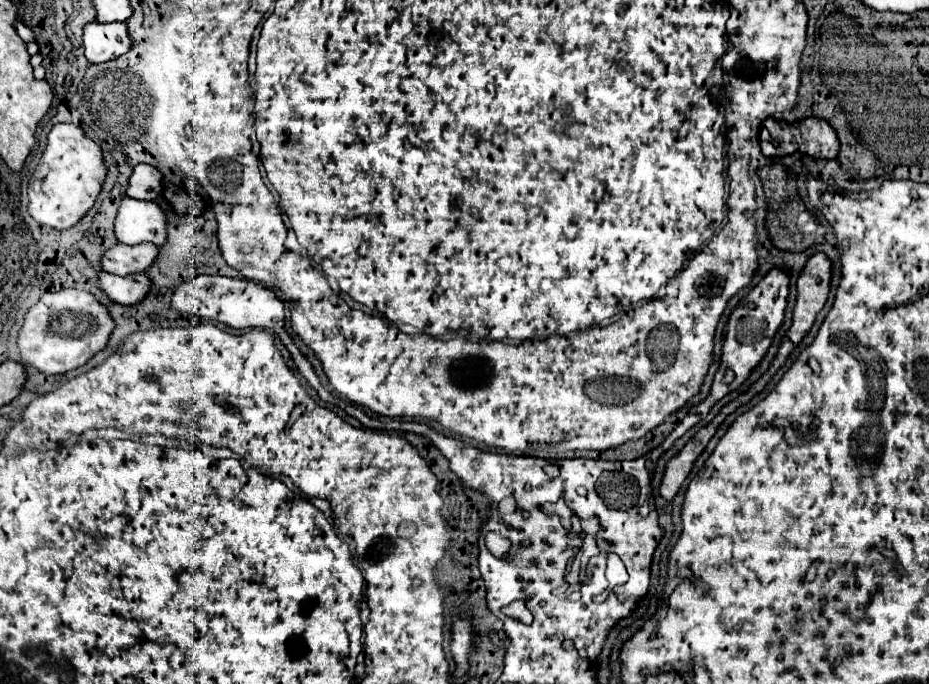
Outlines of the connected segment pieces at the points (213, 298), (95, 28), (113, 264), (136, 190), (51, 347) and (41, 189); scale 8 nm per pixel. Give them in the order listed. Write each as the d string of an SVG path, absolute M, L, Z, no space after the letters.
M198 275L192 281L186 281L180 287L176 287L176 291L172 295L172 307L186 311L186 313L192 313L192 315L206 317L206 319L216 319L228 327L234 327L234 329L260 329L262 327L262 329L274 331L282 339L282 343L288 347L288 351L292 353L298 371L322 395L322 399L328 399L328 393L320 385L320 379L316 377L312 363L298 351L292 337L286 333L284 307L272 289L258 285L258 283L252 283L252 281L244 281L244 279L232 279L232 277L222 277L222 275Z
M92 21L84 27L84 49L90 63L106 63L128 53L132 39L126 23L98 23Z
M118 243L106 251L102 259L102 267L106 273L112 275L130 275L148 271L158 257L158 247L154 243L140 243L140 245L124 245Z
M140 163L134 167L126 193L128 193L128 197L134 197L134 199L154 201L162 193L162 189L164 189L162 173L152 165Z
M64 289L58 293L44 293L40 301L30 307L26 321L20 329L18 347L22 361L34 365L46 375L62 375L78 369L96 353L104 351L114 329L114 321L108 309L96 301L88 291Z
M72 123L54 125L48 133L48 145L30 179L30 215L52 229L62 231L74 227L94 207L106 173L108 169L104 165L102 149L90 137L86 137L82 127Z

